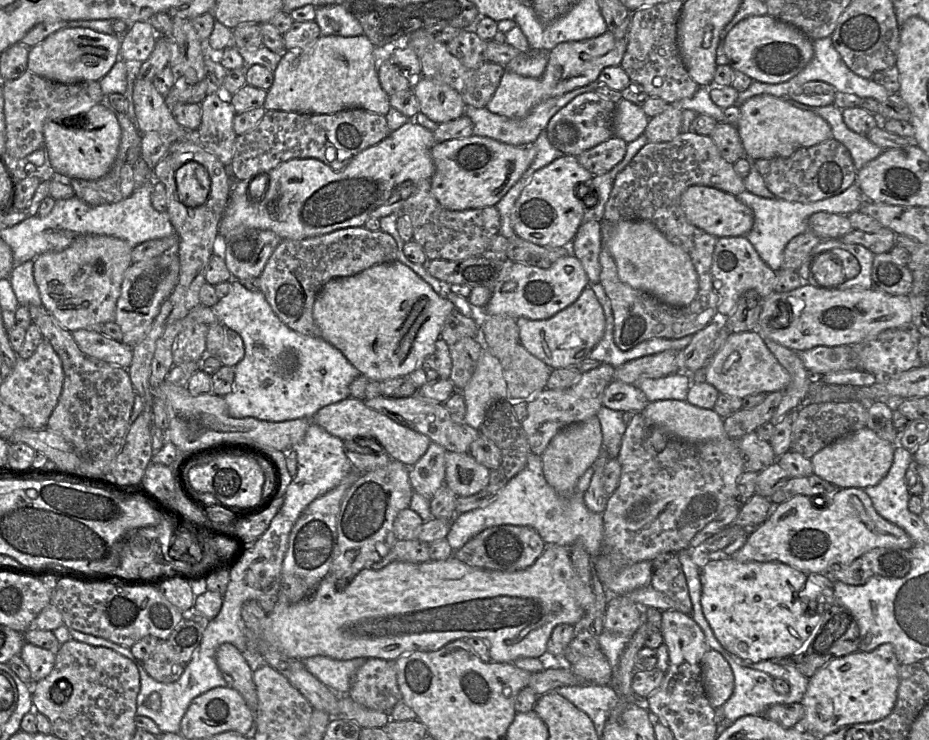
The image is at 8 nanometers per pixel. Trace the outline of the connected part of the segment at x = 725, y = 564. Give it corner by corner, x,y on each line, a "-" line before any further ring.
709,558
701,567
700,579
702,611
716,639
730,654
753,663
786,658
799,652
809,641
825,612
825,603
818,591
809,587
808,574
781,562

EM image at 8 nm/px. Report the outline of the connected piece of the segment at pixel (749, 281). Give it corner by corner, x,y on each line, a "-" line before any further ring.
746,236
717,238
713,252
711,275
718,294
718,314
728,317
735,309
739,298
750,289
756,290
762,298
774,292
776,273
759,256

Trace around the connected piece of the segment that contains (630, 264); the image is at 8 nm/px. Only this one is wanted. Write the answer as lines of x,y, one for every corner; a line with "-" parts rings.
620,221
601,223
602,246
613,257
619,279
626,285
649,293
661,302
673,307
685,307
697,296
699,290
698,275
689,254
680,246
668,241
650,221

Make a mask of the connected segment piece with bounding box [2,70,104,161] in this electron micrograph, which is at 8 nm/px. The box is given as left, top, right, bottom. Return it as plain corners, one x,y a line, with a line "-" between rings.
28,70
15,80
2,81
5,116
5,156
10,161
26,158
38,149
44,149
44,124
49,117
58,117
68,111
70,115
87,113
94,105
103,101
99,81
86,81
75,84
61,84
42,78

